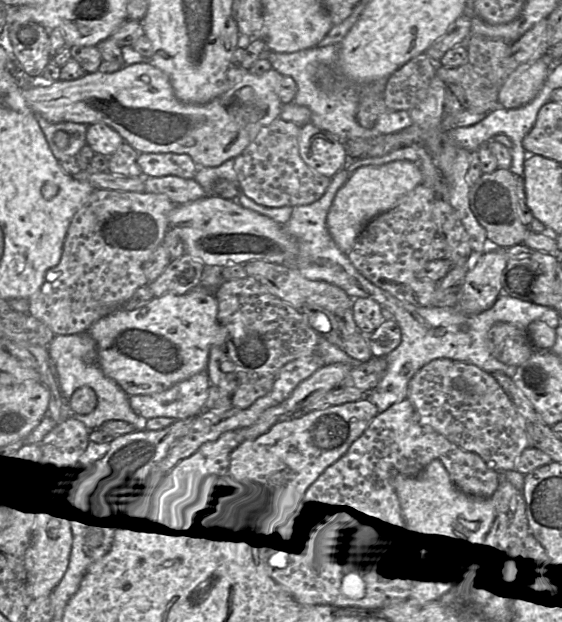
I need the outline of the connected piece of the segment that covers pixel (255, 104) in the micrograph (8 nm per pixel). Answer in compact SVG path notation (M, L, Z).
M145 60L144 62L135 63L131 65L124 65L121 69L112 73L102 73L100 71L96 73L86 73L81 78L70 81L57 80L54 82L46 82L40 78L40 84L33 86L29 89L22 89L22 96L25 99L28 107L34 112L40 114L43 118L51 123L61 122L76 122L86 125L94 123L104 123L116 130L124 139L124 141L130 144L138 153L177 153L188 154L198 167L217 167L230 159L235 159L240 155L243 150L254 141L258 133L262 128L271 124L275 119L280 117L282 102L280 101L276 92L276 85L280 81L281 75L278 71L271 68L260 76L253 75L249 70L242 67L230 67L227 71L228 89L219 97L215 98L206 104L192 104L179 100L173 90L168 75L158 67L154 66L151 61Z

